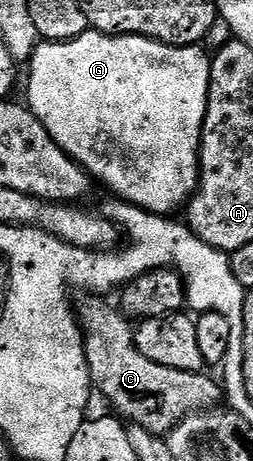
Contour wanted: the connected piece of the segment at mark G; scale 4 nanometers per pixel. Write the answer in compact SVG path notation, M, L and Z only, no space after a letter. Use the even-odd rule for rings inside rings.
M87 31L71 41L48 41L39 43L30 56L30 82L26 85L28 108L44 123L48 135L81 169L85 169L95 182L107 185L113 196L130 205L138 205L149 213L174 215L177 209L185 210L190 198L198 190L198 170L202 167L202 128L206 118L206 104L210 90L210 63L205 48L198 45L164 45L161 41L151 41L149 37L131 37L129 35L111 35L97 31Z

